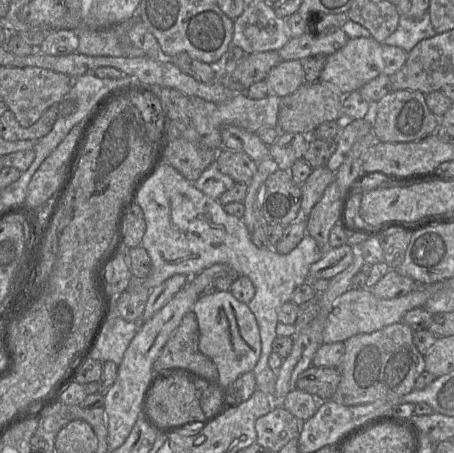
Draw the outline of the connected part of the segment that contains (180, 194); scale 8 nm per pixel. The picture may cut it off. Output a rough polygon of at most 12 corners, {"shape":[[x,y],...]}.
{"shape":[[165,161],[136,203],[151,290],[218,263],[247,276],[272,399],[278,311],[324,250],[258,248],[242,218]]}

